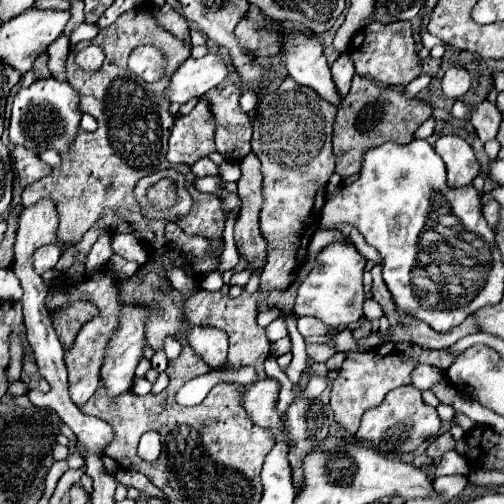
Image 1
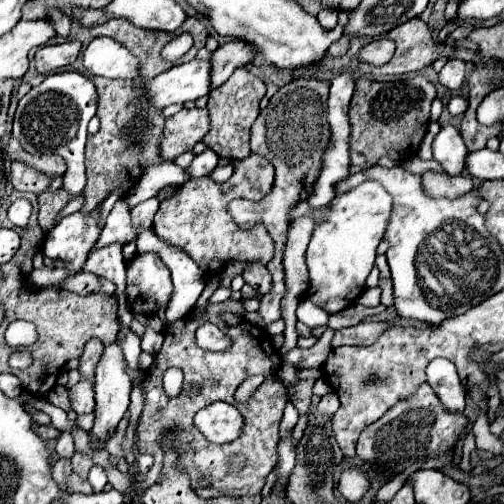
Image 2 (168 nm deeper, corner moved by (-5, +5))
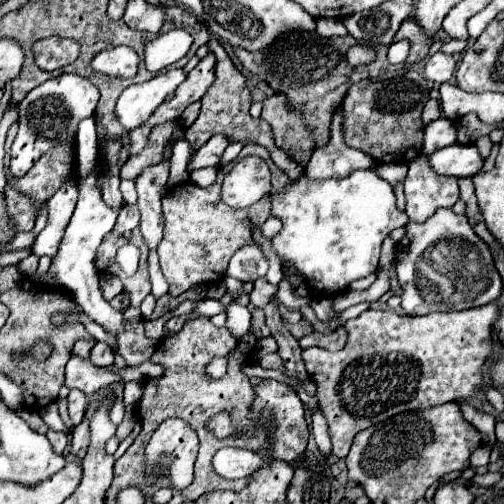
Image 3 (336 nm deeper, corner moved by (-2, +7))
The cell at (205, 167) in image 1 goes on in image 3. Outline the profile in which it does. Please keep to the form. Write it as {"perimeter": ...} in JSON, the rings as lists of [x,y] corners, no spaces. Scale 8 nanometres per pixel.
{"perimeter":[[[162,161],[144,169],[136,179],[138,191],[138,209],[140,209],[140,231],[148,247],[156,247],[162,237],[162,209],[160,209],[160,191],[166,185],[170,163]]]}

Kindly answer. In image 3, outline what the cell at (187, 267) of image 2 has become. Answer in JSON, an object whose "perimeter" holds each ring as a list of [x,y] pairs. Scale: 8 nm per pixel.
{"perimeter":[[[88,117],[84,121],[80,121],[78,125],[78,135],[76,135],[76,173],[80,177],[80,197],[76,203],[76,211],[66,227],[64,239],[60,243],[58,255],[52,259],[48,271],[39,277],[36,281],[48,284],[51,278],[55,278],[56,282],[70,291],[72,295],[76,295],[76,303],[96,321],[100,323],[108,333],[118,335],[120,331],[124,331],[126,319],[122,317],[120,311],[116,311],[104,297],[100,291],[100,275],[94,269],[94,255],[98,245],[102,243],[102,237],[106,233],[112,231],[120,209],[112,209],[108,205],[104,205],[100,191],[96,186],[97,172],[99,164],[99,147],[98,137],[96,137],[96,122],[94,117]]]}

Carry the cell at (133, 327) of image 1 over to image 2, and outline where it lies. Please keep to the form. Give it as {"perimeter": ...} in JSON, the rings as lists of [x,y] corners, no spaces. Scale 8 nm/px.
{"perimeter":[[[117,337],[113,343],[103,347],[103,355],[101,361],[97,365],[97,377],[95,377],[95,425],[91,429],[91,433],[99,439],[105,441],[109,437],[109,431],[113,431],[117,427],[117,423],[123,419],[127,407],[129,407],[129,393],[131,393],[131,377],[127,373],[127,361],[123,359],[123,349],[119,347],[119,339]]]}

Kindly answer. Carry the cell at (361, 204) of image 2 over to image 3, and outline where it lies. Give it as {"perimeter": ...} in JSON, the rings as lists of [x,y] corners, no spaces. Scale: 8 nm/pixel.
{"perimeter":[[[372,169],[352,171],[344,179],[308,179],[300,175],[280,195],[272,197],[272,217],[282,221],[282,229],[272,237],[272,249],[278,255],[282,265],[292,265],[304,277],[308,287],[318,297],[336,297],[344,293],[348,285],[360,277],[368,277],[378,269],[380,245],[388,233],[396,227],[408,223],[406,213],[398,211],[394,201],[394,191],[388,181],[372,173]]]}

